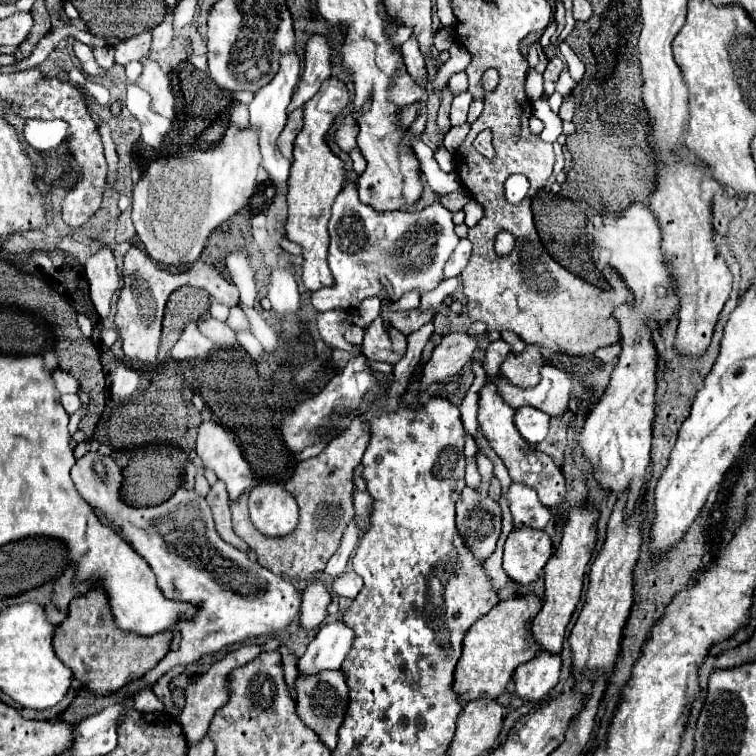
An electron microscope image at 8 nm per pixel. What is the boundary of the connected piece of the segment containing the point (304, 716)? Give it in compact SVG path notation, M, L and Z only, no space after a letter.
M320 671L316 675L304 675L298 673L296 681L294 681L294 689L298 693L296 699L296 711L298 717L320 737L320 741L334 751L338 745L338 729L344 723L344 715L348 711L348 693L350 687L346 683L346 675L344 671Z

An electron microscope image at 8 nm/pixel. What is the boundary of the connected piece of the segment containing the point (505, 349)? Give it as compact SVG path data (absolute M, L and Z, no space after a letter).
M502 339L490 343L488 349L486 349L486 359L484 359L484 369L486 369L486 373L490 373L490 375L500 373L500 365L502 365L502 361L506 359L508 353L510 353L510 347L508 347L508 343L504 343Z

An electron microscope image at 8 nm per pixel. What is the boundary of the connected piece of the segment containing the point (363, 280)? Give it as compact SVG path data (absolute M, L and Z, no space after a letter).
M346 183L344 191L336 197L328 231L328 265L334 285L312 293L312 305L318 311L354 311L364 299L386 293L380 277L390 281L392 301L414 289L424 295L444 281L444 265L460 241L454 233L452 213L442 207L440 199L422 211L376 211L358 201L354 183Z

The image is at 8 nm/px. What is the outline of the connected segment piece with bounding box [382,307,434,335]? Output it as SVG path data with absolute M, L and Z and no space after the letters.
M384 307L382 311L382 317L386 319L386 323L394 325L398 331L402 331L404 335L408 335L410 331L414 331L414 327L420 327L422 323L428 323L434 319L434 311L426 311L426 313L420 313L416 309L410 309L410 311L398 311L398 313L392 313Z

